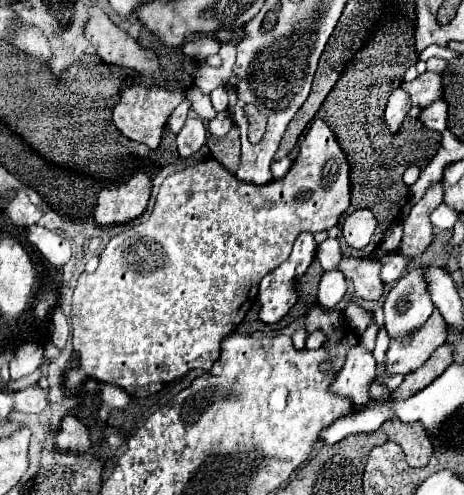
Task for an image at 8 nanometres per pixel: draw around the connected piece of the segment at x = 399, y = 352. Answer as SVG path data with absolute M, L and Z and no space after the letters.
M439 310L431 314L431 318L419 326L411 336L409 342L399 342L399 338L391 338L387 354L385 354L385 372L387 376L395 374L409 374L425 364L433 350L445 344L447 324Z

